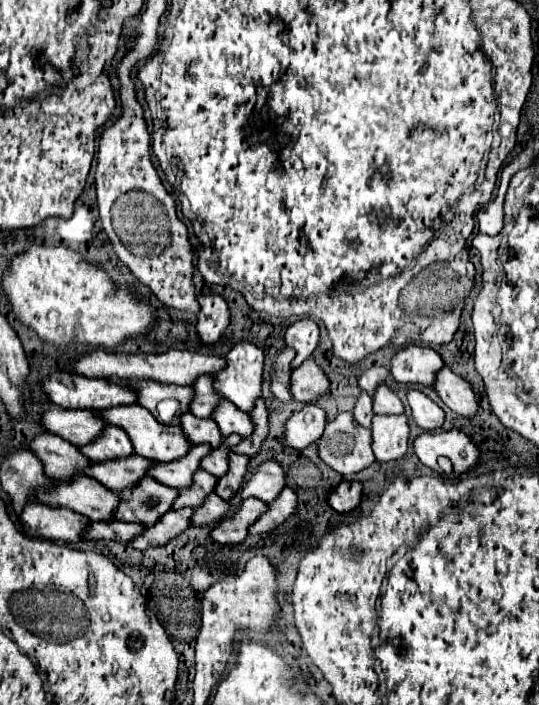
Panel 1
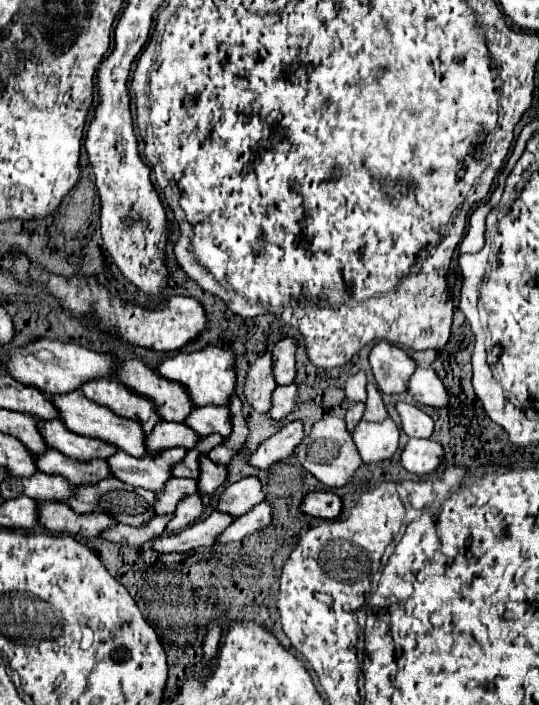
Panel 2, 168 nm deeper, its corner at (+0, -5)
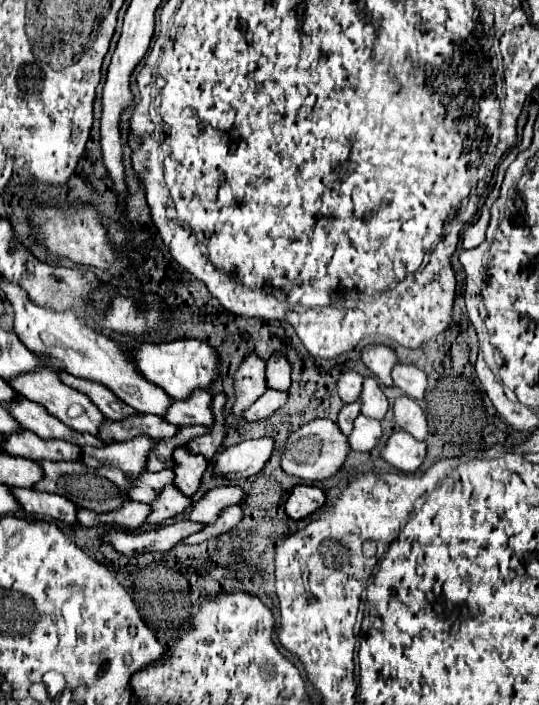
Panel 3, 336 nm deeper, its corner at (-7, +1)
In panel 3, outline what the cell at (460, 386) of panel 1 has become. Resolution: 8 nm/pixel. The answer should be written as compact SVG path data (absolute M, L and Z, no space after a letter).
M394 365L392 369L392 379L394 379L394 385L398 389L402 389L404 395L412 397L412 399L422 399L424 397L424 391L426 391L426 385L428 385L428 379L426 379L426 373L414 365Z

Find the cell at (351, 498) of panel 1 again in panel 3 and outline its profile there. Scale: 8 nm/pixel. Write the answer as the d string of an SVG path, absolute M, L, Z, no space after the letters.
M296 485L288 497L288 501L284 503L284 513L298 521L308 517L310 513L314 513L316 509L320 509L324 505L324 491L318 487L310 487L310 485Z

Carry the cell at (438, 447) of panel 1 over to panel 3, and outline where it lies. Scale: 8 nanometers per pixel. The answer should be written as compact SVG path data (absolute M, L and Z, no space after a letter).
M398 431L388 437L380 457L404 473L414 473L426 457L426 445L416 441L410 433Z

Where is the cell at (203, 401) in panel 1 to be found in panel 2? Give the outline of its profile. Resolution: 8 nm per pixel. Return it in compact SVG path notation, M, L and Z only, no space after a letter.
M119 359L119 363L121 373L117 373L117 381L129 385L133 391L141 395L149 395L149 399L157 403L163 421L185 423L185 419L195 409L193 401L189 399L187 387L157 375L139 359Z

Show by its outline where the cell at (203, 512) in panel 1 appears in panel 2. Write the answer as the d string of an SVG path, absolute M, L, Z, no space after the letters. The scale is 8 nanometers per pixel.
M189 495L189 499L183 499L175 509L175 519L169 521L169 531L183 531L191 523L195 523L203 515L203 501L201 495Z

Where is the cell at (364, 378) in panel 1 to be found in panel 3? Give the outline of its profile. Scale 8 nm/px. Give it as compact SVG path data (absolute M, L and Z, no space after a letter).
M356 371L344 373L344 375L338 379L338 383L336 383L336 391L338 391L340 399L342 399L344 403L356 401L356 399L360 397L360 385L362 385L362 381L364 381L362 375L358 375Z

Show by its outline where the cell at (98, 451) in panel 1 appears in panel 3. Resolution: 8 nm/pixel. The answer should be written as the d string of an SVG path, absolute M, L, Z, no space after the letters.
M16 397L16 401L8 405L8 411L22 429L28 429L38 437L64 439L64 441L72 441L78 447L84 447L84 445L100 447L100 441L96 441L96 435L76 433L74 429L66 427L62 421L56 421L56 417L44 413L42 405L34 405L32 401L26 401L22 397Z

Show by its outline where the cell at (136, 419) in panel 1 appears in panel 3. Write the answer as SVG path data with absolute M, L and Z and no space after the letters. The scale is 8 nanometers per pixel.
M40 367L40 369L34 369L34 371L28 371L28 373L22 373L18 377L10 377L8 379L8 385L12 385L12 389L28 399L28 401L34 401L38 405L42 405L52 417L60 419L64 425L72 427L74 431L86 431L90 435L96 435L96 425L100 425L102 417L100 417L100 411L80 393L76 393L76 389L64 385L56 373L52 373L52 369L46 369L46 367Z

